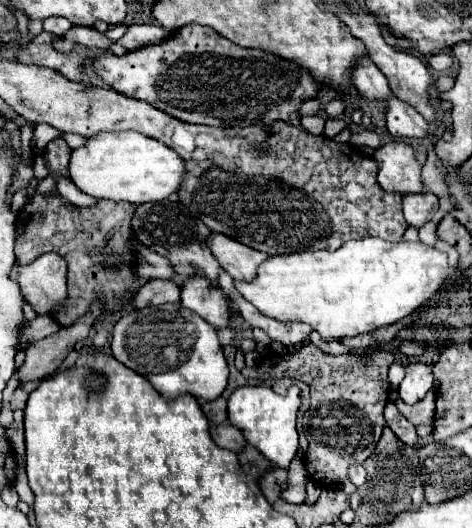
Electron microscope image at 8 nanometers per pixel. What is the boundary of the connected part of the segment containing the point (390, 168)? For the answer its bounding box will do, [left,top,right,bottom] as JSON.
[373,142,423,194]

